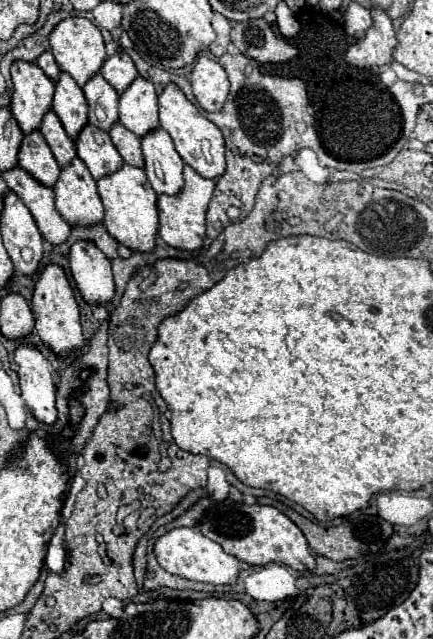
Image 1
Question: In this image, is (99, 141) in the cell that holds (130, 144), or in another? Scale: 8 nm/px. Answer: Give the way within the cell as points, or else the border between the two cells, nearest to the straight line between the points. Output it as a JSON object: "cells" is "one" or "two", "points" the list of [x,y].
{"cells":"two","points":[[109,133],[110,137],[112,138],[112,143],[114,143],[114,145],[116,146],[118,153],[120,153],[122,159],[124,160],[124,163]]}

